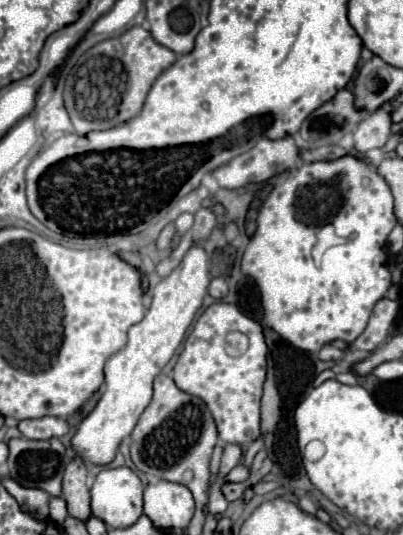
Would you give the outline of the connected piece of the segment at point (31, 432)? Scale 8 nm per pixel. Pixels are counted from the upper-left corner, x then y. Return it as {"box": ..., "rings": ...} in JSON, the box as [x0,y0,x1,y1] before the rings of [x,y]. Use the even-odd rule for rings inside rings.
{"box":[17,416,69,440],"rings":[[[43,416],[35,420],[21,420],[17,428],[29,440],[49,440],[49,438],[61,438],[63,434],[67,434],[69,424],[63,418]]]}

